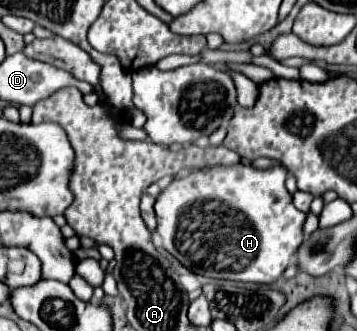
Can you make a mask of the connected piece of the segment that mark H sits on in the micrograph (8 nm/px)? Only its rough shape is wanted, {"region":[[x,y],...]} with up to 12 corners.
{"region":[[214,165],[156,199],[162,247],[274,283],[306,215],[274,165]]}

